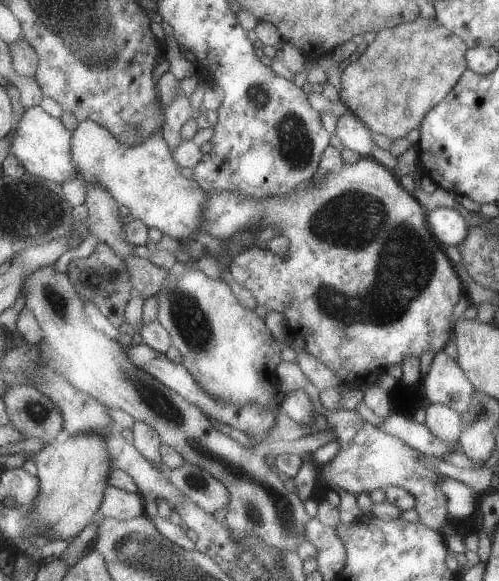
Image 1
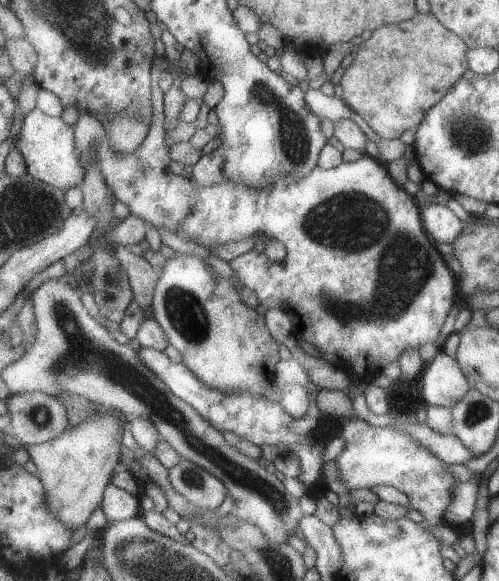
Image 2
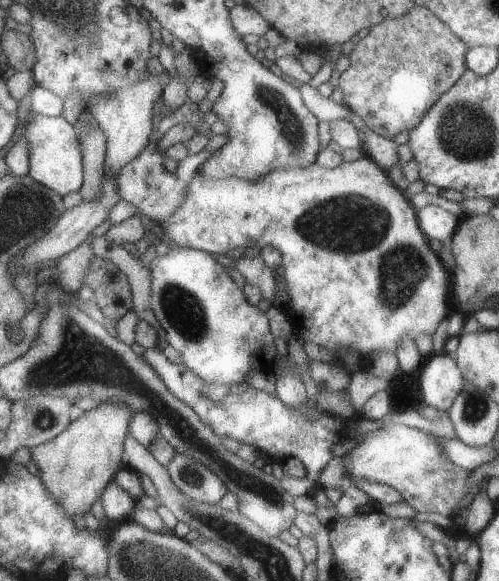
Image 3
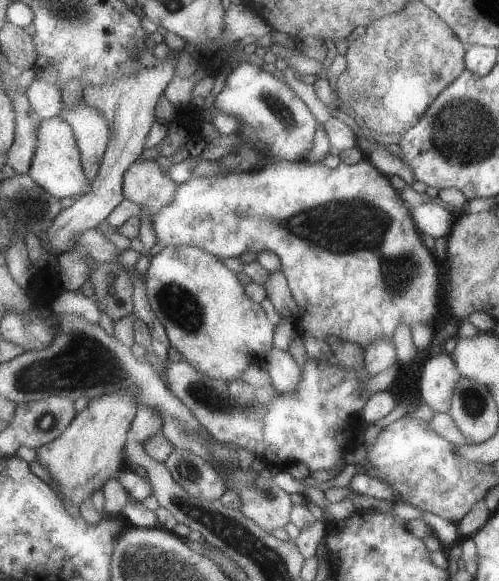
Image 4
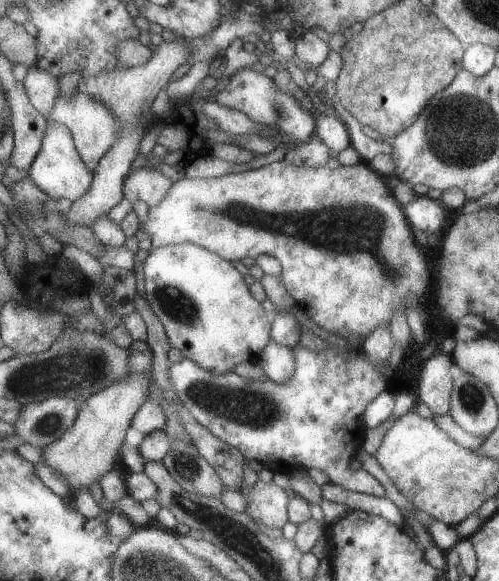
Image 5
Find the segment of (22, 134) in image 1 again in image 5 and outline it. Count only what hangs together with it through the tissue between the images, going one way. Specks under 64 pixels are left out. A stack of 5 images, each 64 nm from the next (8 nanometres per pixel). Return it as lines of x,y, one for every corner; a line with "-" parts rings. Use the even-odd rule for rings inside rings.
50,123
42,153
30,170
30,177
54,199
80,201
93,188
96,174
86,164
77,148
73,130
59,123

